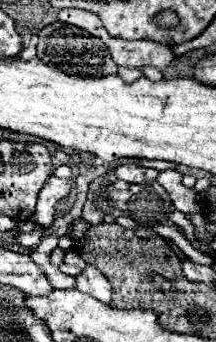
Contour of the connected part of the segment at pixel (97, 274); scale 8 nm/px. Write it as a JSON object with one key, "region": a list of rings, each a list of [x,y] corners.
{"region":[[[86,265],[86,269],[76,277],[76,289],[86,295],[92,295],[94,299],[102,301],[104,305],[110,305],[110,301],[112,301],[110,281],[102,275],[102,271],[98,267]]]}

